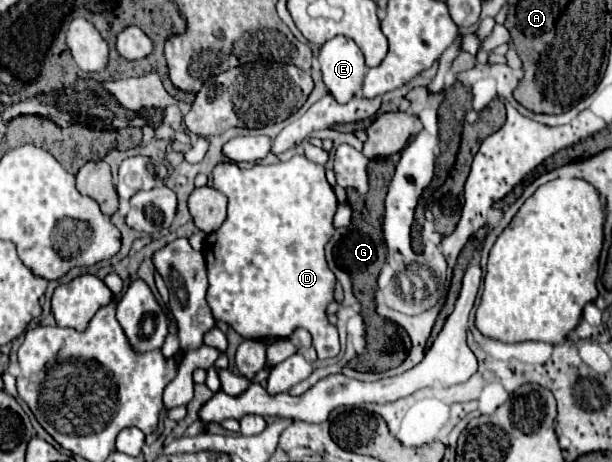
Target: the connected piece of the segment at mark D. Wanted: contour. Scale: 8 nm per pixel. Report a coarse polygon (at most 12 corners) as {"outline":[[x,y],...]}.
{"outline":[[304,155],[214,187],[208,307],[244,339],[340,353],[324,247],[338,201]]}

